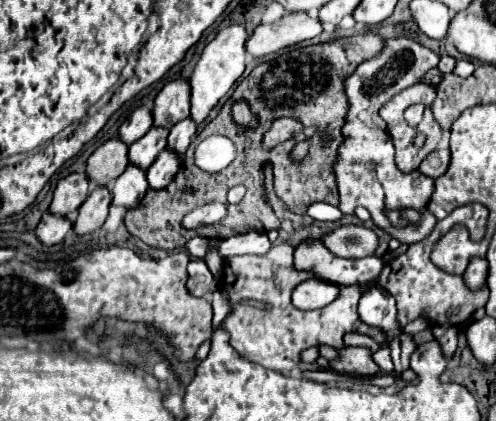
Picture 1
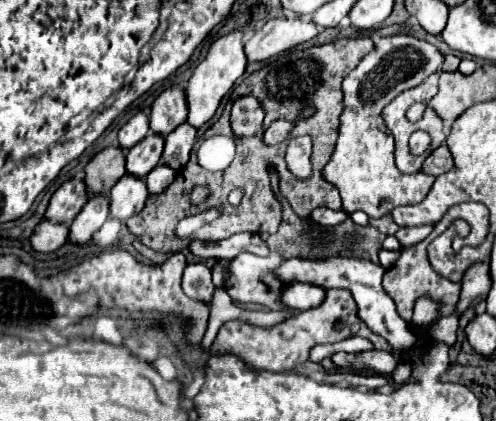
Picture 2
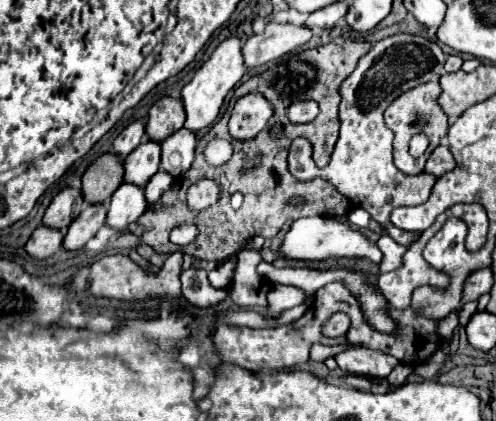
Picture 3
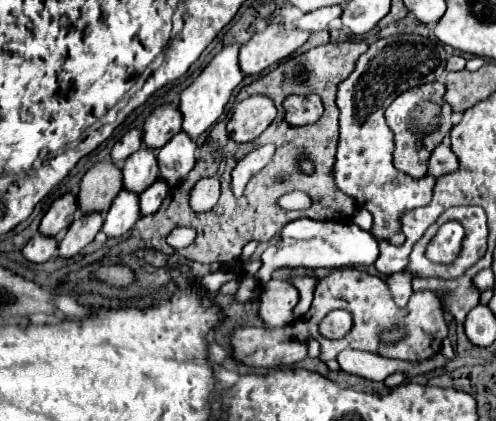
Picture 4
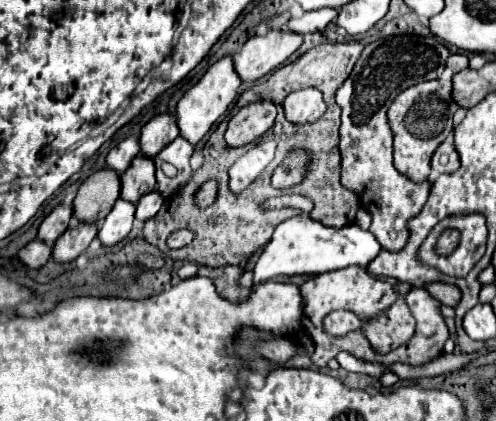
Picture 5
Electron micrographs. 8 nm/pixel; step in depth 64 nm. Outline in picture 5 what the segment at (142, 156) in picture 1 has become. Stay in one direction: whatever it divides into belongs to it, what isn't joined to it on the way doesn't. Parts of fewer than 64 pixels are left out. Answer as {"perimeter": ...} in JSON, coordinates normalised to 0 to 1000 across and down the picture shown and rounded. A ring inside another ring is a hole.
{"perimeter":[[[278,366],[274,380],[266,380],[266,390],[258,394],[258,404],[246,409],[242,432],[246,432],[242,466],[250,466],[250,475],[274,485],[282,475],[282,466],[290,466],[315,447],[310,380],[302,371]]]}

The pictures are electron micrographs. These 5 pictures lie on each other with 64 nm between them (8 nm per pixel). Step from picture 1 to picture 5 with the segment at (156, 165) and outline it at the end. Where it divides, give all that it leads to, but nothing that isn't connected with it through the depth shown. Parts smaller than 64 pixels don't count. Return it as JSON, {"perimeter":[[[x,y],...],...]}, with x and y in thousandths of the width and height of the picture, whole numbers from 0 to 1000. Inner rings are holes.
{"perimeter":[[[315,451],[298,456],[294,466],[282,470],[282,480],[274,489],[274,518],[282,527],[294,527],[298,518],[310,518],[319,508],[319,499],[327,494],[327,485],[331,485],[331,470],[323,470],[323,456],[315,456]]]}

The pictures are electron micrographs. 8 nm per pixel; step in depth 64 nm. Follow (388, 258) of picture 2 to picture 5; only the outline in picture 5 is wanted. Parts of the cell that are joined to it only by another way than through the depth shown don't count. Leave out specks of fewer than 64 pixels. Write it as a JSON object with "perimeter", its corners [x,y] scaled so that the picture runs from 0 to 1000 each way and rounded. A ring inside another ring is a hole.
{"perimeter":[[[617,504],[605,513],[581,518],[548,556],[548,570],[532,584],[516,632],[512,632],[512,670],[528,675],[556,656],[593,656],[593,651],[649,651],[665,641],[685,641],[698,632],[742,632],[766,599],[762,570],[730,546],[722,532],[698,532],[690,542],[653,537],[629,523]]]}

